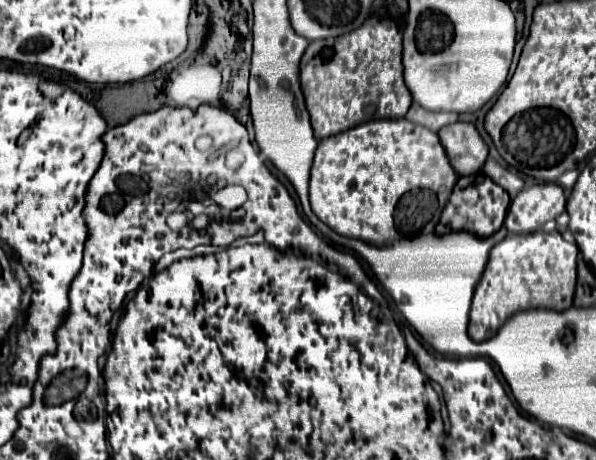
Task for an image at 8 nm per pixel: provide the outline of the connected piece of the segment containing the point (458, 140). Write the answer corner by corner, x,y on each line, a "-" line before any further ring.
458,121
442,127
438,137
458,175
474,175
482,169
488,157
488,147
472,123

